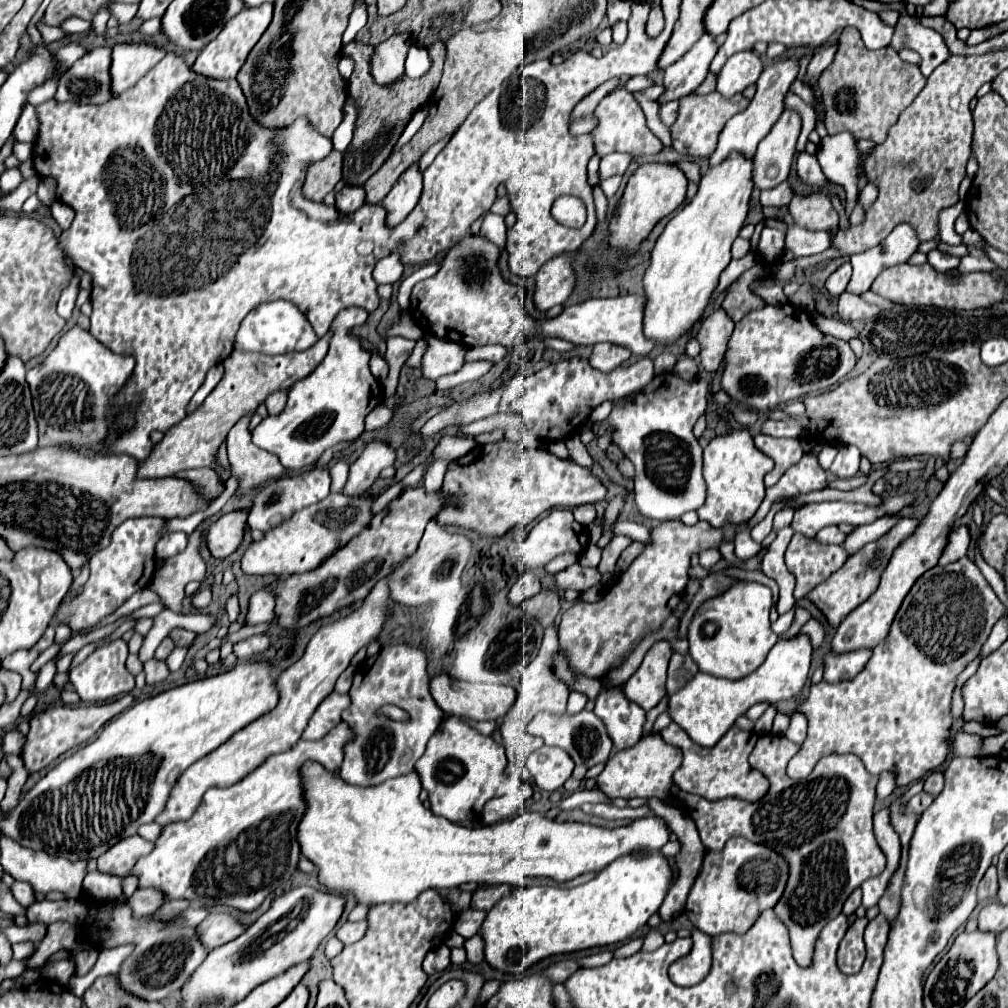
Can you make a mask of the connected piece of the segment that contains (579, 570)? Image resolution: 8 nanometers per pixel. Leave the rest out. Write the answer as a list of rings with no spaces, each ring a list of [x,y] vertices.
[[[579,563],[571,565],[569,569],[561,571],[555,575],[555,583],[559,589],[575,589],[575,591],[585,591],[593,585],[601,583],[601,573],[591,567],[581,567]]]

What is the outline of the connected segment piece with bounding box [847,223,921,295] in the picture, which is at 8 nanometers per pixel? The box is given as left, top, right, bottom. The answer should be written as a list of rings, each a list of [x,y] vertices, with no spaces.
[[[897,225],[879,245],[851,257],[853,277],[847,285],[847,291],[853,295],[863,295],[871,289],[871,283],[881,271],[899,263],[907,263],[909,257],[917,251],[919,243],[921,241],[911,225]]]

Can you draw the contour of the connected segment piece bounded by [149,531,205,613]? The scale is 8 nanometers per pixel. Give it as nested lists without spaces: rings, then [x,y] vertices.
[[[195,531],[189,537],[187,549],[167,559],[165,565],[153,575],[149,583],[149,589],[153,589],[161,597],[165,607],[169,607],[175,613],[181,613],[185,585],[189,581],[201,582],[205,578],[205,563],[199,557],[199,541],[201,541],[201,531]]]

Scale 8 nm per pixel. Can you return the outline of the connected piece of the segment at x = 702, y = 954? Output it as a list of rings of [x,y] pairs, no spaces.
[[[693,929],[691,931],[693,949],[685,959],[677,959],[669,967],[669,977],[679,987],[697,985],[707,973],[711,965],[711,937]]]

